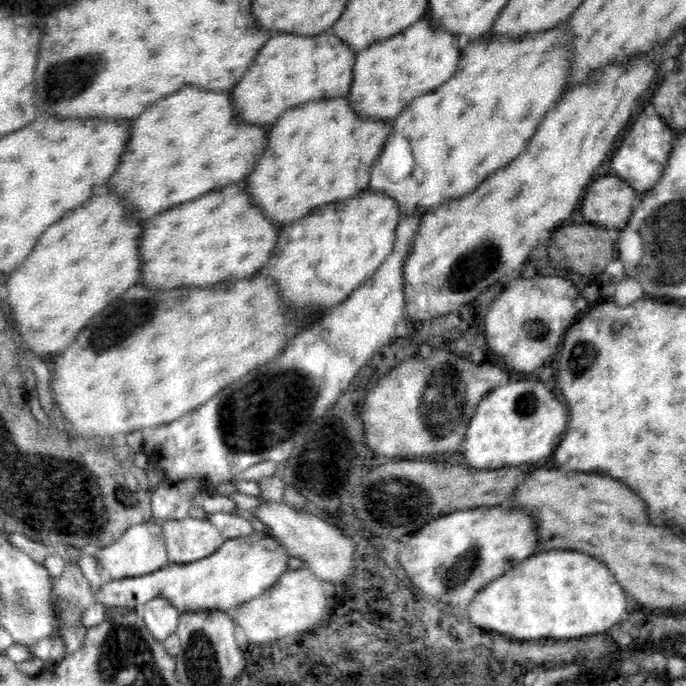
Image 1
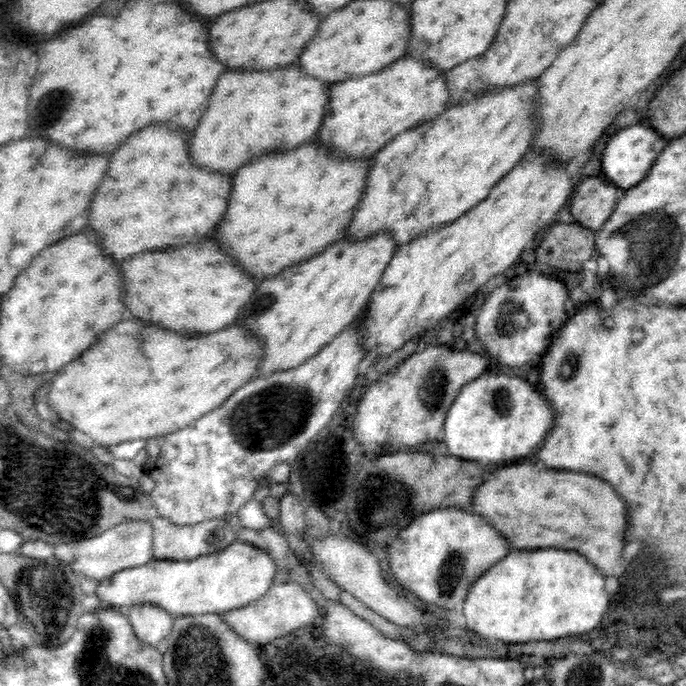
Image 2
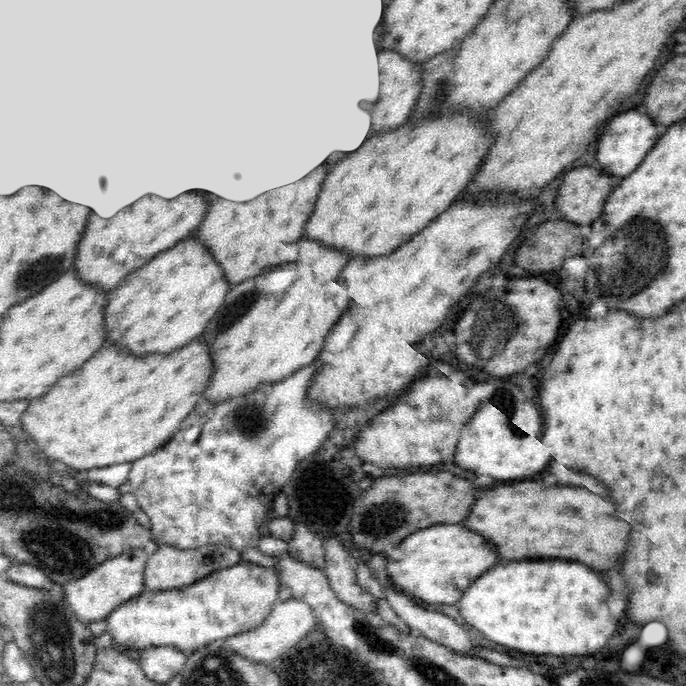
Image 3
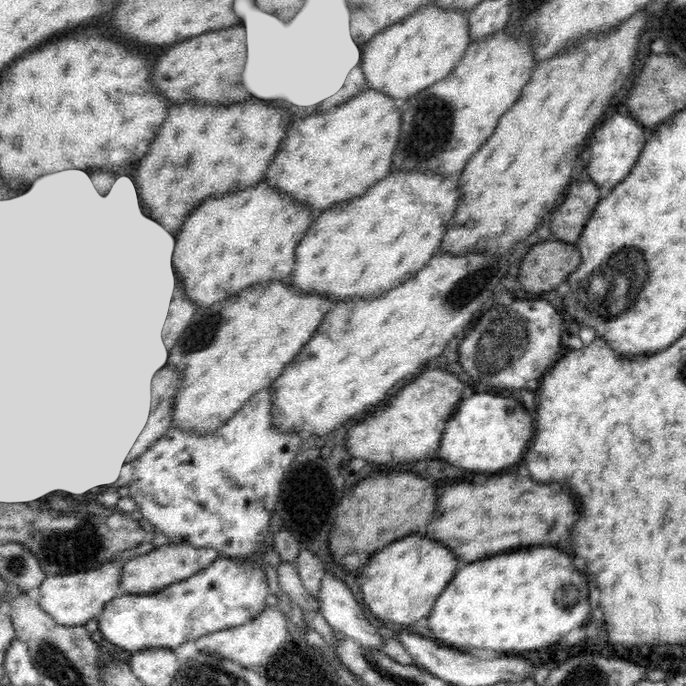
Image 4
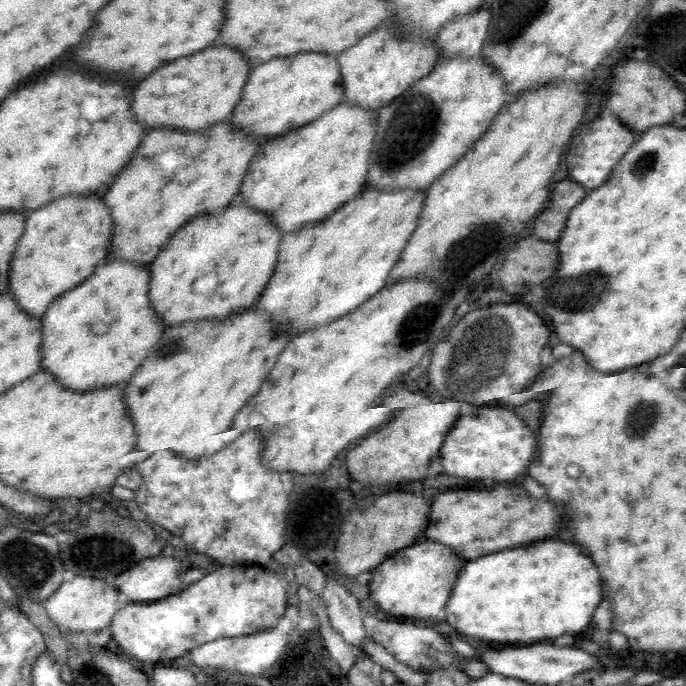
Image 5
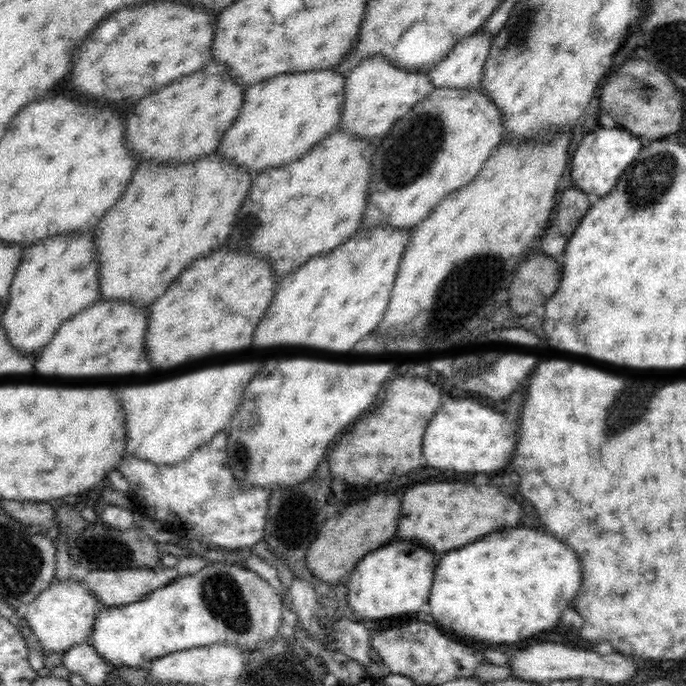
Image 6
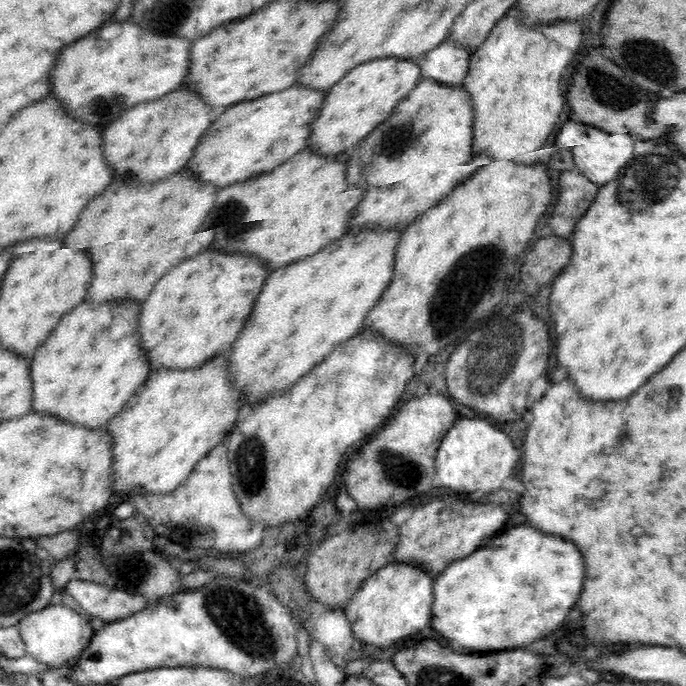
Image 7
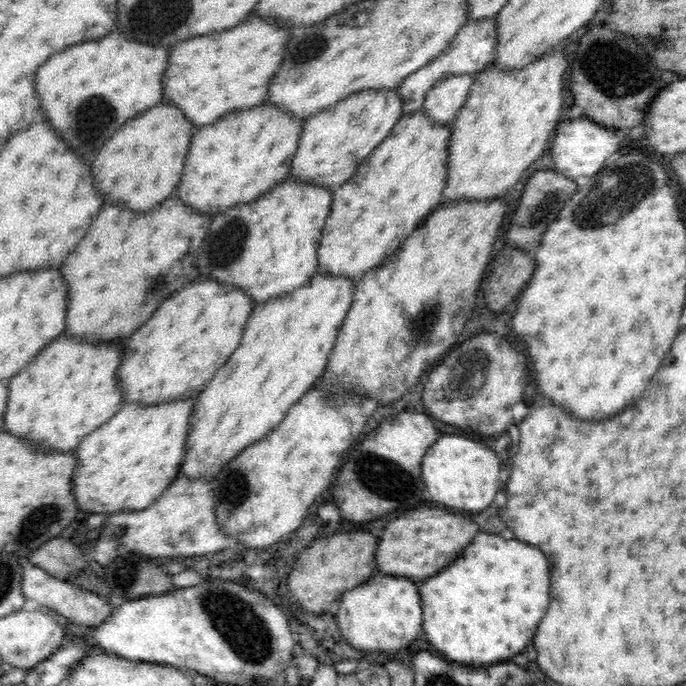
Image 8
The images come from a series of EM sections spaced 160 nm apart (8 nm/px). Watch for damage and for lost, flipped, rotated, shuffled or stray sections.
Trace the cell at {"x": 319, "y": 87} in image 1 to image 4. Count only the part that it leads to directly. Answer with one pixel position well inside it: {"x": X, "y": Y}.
{"x": 203, "y": 150}

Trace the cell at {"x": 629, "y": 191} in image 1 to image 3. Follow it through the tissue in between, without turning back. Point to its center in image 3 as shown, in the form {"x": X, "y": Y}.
{"x": 580, "y": 199}

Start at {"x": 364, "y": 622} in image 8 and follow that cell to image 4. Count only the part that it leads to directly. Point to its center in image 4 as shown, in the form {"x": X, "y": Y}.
{"x": 405, "y": 583}

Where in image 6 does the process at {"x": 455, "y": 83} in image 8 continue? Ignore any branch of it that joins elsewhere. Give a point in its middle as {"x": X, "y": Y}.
{"x": 464, "y": 67}

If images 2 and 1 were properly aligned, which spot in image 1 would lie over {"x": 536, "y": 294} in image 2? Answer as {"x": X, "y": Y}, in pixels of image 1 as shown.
{"x": 543, "y": 304}

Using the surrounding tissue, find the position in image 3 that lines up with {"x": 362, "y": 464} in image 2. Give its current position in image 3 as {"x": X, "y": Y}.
{"x": 371, "y": 473}

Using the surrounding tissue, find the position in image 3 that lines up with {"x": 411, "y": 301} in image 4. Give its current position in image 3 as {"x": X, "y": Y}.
{"x": 389, "y": 289}

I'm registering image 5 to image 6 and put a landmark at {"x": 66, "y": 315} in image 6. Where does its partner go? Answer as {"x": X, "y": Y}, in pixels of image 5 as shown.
{"x": 53, "y": 294}

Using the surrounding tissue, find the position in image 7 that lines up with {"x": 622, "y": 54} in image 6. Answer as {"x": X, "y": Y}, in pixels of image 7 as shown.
{"x": 597, "y": 62}

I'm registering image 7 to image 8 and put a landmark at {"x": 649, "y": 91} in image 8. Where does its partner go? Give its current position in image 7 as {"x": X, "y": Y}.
{"x": 632, "y": 104}

